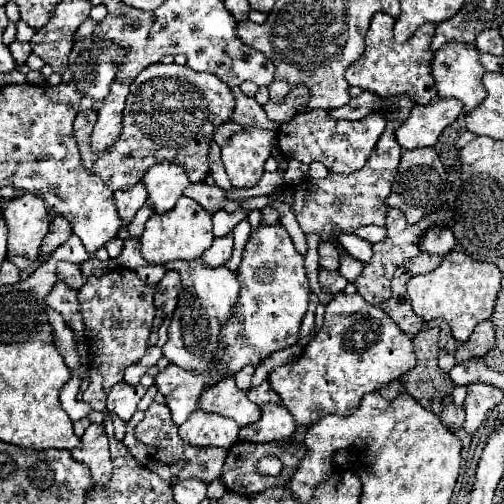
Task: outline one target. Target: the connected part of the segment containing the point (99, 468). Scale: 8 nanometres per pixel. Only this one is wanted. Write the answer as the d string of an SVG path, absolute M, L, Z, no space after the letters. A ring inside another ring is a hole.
M90 425L82 437L82 447L72 449L72 457L90 467L92 479L98 485L106 485L112 477L112 459L108 449L108 435L104 425Z

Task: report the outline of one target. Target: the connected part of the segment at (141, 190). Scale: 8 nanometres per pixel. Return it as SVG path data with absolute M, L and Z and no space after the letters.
M140 181L136 185L132 185L130 189L122 189L116 191L116 207L118 207L118 215L122 217L122 223L130 223L134 213L146 203L146 185Z

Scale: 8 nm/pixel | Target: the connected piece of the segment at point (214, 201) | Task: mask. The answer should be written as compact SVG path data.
M206 181L192 183L190 187L186 187L184 195L192 197L194 201L198 201L210 215L214 215L216 211L220 211L222 203L226 201L226 191L220 189L218 185L208 185Z

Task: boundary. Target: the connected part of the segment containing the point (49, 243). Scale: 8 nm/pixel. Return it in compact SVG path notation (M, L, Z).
M60 215L54 217L52 225L50 225L50 233L46 235L46 241L42 241L40 251L44 255L52 253L56 247L60 247L70 237L70 233L72 233L72 225L64 217L60 217Z

